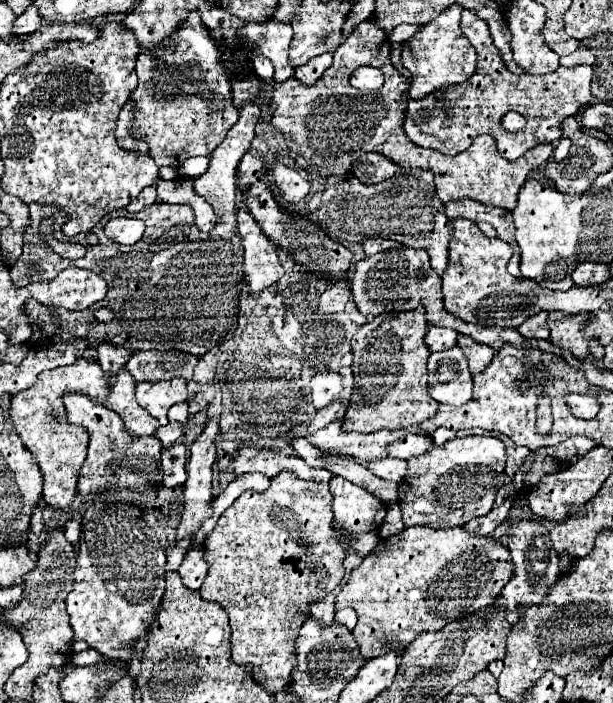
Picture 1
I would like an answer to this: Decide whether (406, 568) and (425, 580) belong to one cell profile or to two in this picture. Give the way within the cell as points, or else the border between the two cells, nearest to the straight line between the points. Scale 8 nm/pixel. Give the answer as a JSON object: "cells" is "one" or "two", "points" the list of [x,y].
{"cells":"one","points":[[420,571]]}

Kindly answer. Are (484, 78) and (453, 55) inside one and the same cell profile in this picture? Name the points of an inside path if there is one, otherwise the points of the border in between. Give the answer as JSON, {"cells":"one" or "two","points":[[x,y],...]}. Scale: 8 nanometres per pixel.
{"cells":"two","points":[[435,91],[441,87],[464,83],[475,73],[477,54],[475,48],[469,43],[468,38],[462,32],[462,17]]}

